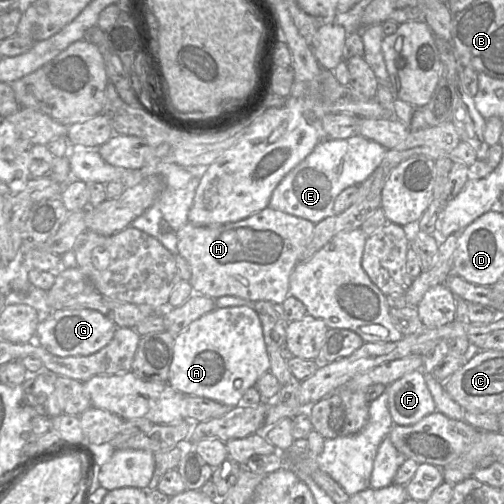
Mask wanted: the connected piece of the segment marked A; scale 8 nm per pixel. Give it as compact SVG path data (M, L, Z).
M248 306L215 308L175 336L168 383L184 395L209 398L233 408L239 404L245 391L254 387L269 369L270 357L256 311Z

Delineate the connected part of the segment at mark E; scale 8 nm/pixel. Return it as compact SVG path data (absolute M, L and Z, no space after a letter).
M357 134L346 139L324 139L274 189L268 207L317 224L333 214L335 198L344 189L360 185L383 160L387 149Z

